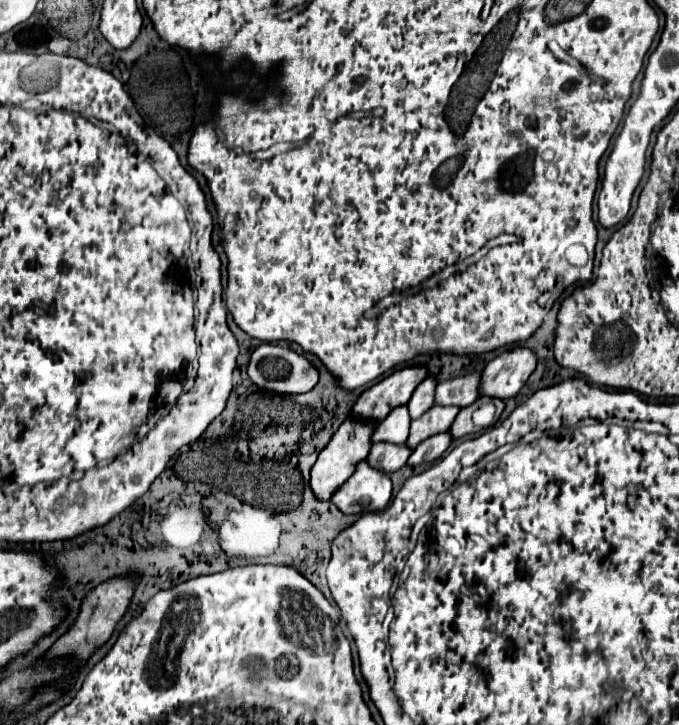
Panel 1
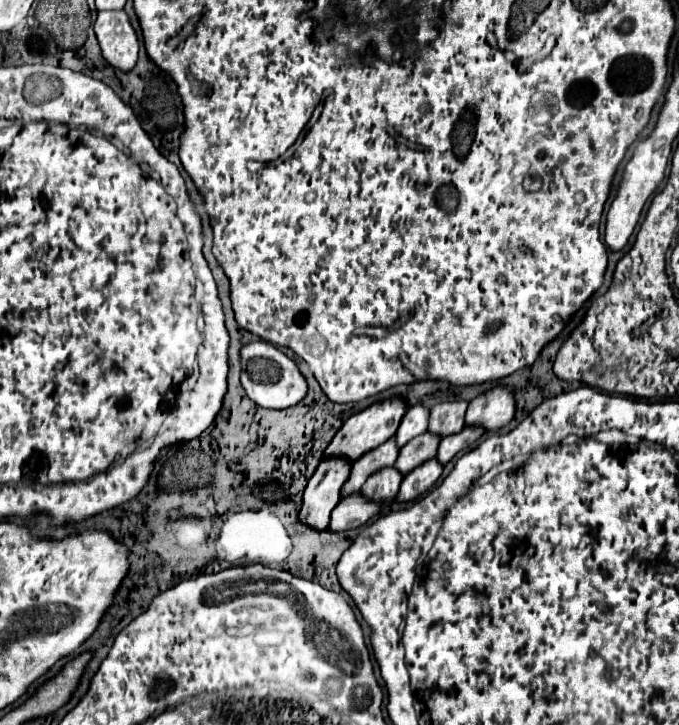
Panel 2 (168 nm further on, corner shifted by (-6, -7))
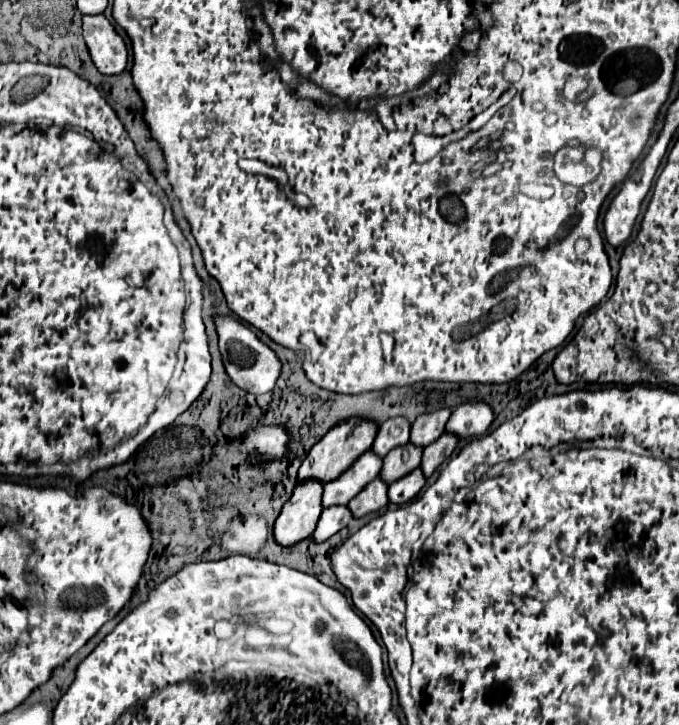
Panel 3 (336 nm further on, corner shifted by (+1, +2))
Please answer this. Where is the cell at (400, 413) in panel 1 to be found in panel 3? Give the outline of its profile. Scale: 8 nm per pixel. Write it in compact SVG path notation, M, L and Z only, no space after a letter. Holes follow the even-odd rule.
M365 452L341 480L335 480L325 486L323 492L323 508L331 506L347 506L351 498L355 498L371 480L375 480L381 472L383 460L375 456L375 452Z

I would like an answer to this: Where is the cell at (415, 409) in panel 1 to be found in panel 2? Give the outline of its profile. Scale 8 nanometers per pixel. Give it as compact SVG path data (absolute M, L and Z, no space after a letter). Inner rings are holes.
M420 403L412 405L406 411L406 415L404 415L404 419L402 419L402 423L400 423L398 431L396 431L398 447L406 445L410 439L422 435L428 429L428 415L430 415L430 409L424 407L424 405L420 405Z

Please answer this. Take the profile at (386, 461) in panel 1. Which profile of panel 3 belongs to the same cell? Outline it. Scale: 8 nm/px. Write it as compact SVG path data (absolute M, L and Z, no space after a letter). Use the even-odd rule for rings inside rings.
M375 478L363 492L359 492L359 496L355 496L355 500L347 504L347 508L351 510L353 518L363 518L365 514L377 512L387 504L387 484L381 478Z

